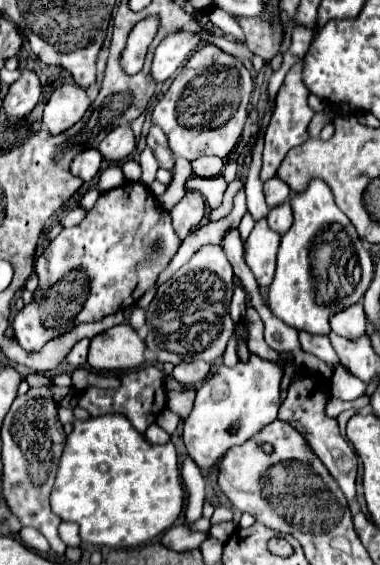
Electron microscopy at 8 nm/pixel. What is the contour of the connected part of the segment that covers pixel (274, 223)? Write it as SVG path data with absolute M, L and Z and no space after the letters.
M283 202L275 208L269 210L269 216L267 216L267 222L271 226L271 230L279 232L279 234L285 234L291 224L293 224L293 210L291 210L291 204L289 202Z

